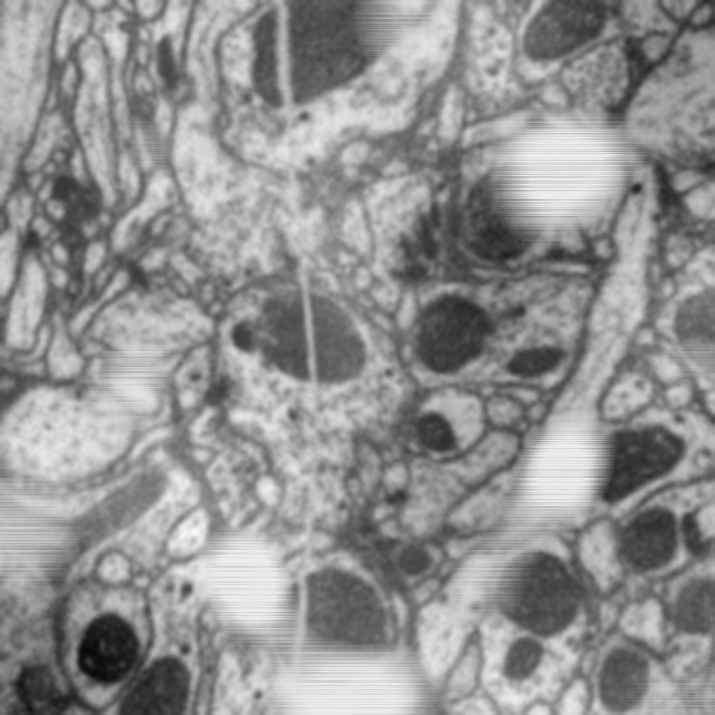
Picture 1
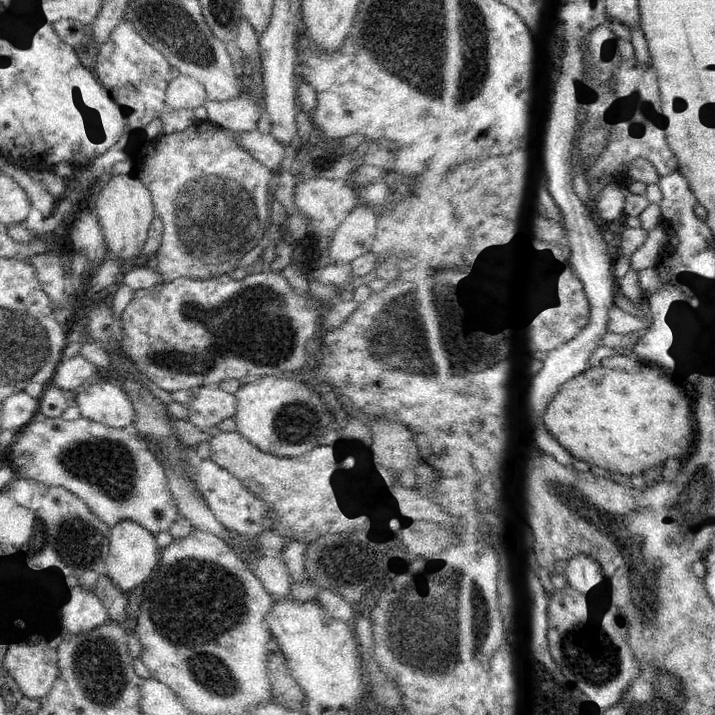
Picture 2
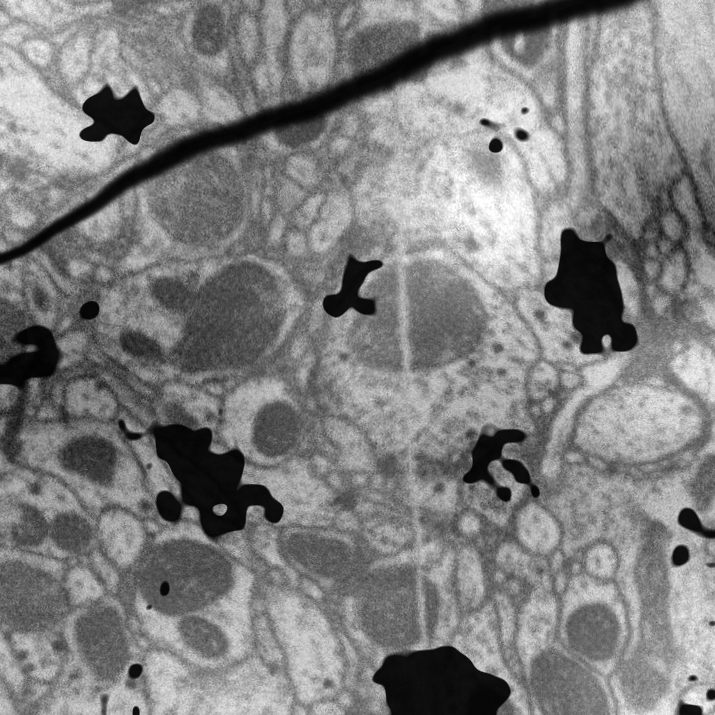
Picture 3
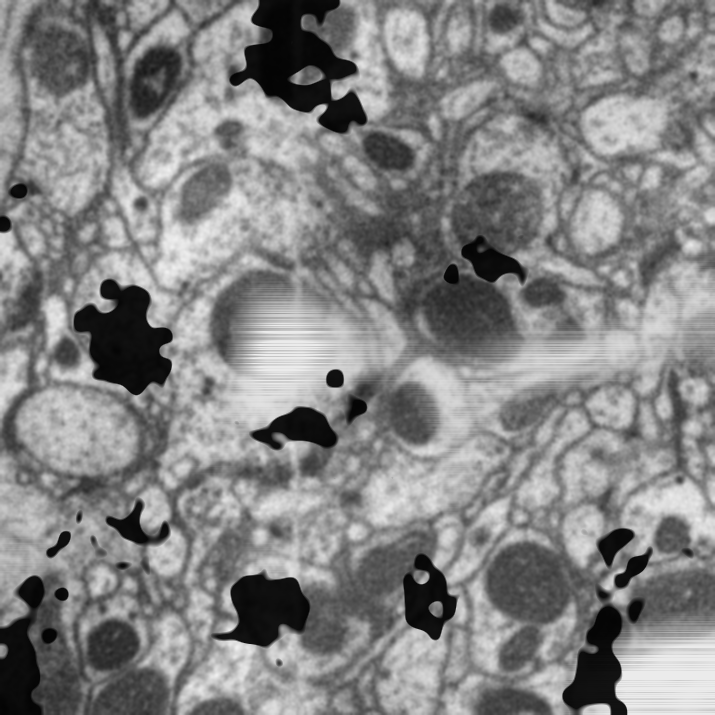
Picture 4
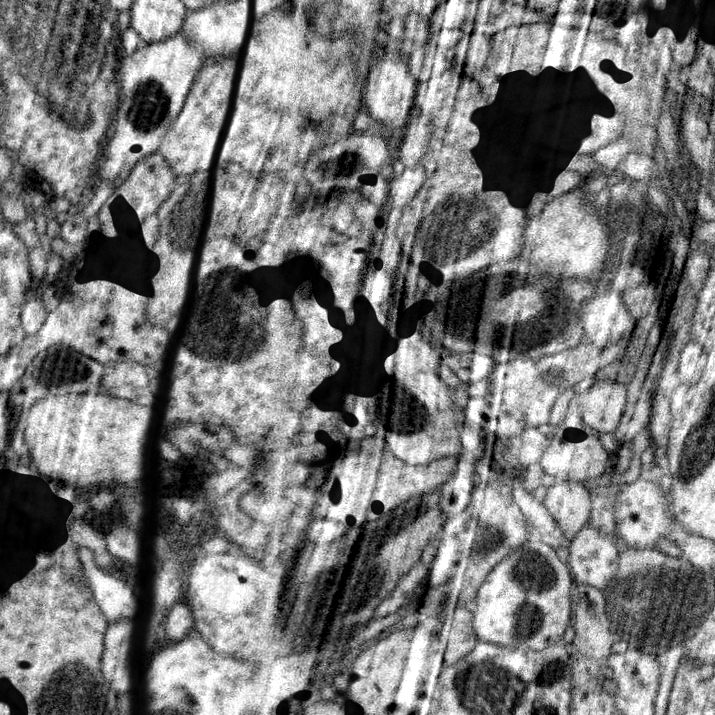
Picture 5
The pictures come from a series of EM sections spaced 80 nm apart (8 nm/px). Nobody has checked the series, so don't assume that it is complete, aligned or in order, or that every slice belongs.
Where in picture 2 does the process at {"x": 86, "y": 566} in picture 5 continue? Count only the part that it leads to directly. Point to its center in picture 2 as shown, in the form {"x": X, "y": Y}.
{"x": 585, "y": 575}

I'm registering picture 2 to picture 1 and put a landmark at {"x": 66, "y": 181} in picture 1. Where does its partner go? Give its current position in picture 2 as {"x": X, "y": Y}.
{"x": 630, "y": 175}

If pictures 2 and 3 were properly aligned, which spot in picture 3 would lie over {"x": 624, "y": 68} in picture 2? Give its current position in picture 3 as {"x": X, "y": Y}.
{"x": 614, "y": 17}

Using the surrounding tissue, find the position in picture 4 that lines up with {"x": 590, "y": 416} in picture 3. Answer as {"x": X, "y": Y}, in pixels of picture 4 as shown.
{"x": 120, "y": 422}

